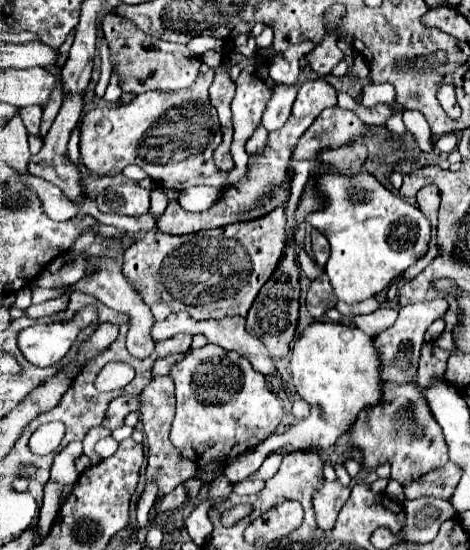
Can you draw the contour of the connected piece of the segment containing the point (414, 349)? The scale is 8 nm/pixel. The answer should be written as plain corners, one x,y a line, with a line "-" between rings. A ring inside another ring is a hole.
436,298
430,302
416,302
416,304
408,304
408,306
400,307
396,324
388,330
384,330
382,334
378,334
378,338
374,338
376,342
376,350
380,352
382,358
382,378
386,382
400,382
406,384
412,378
416,378
416,370
418,370
418,358
420,358
420,346
424,342
424,332
428,330
428,326
442,318
448,310
448,302
444,298

